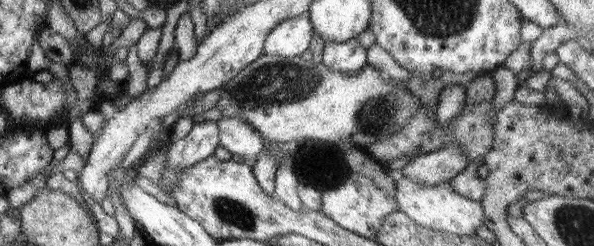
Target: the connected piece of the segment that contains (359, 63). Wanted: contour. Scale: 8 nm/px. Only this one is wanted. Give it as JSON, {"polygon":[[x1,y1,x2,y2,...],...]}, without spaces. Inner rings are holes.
{"polygon":[[351,37,342,43,327,41,323,48,322,63,339,72,354,73,368,64,366,52,358,37]]}

